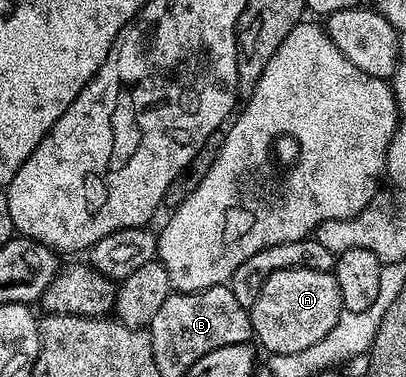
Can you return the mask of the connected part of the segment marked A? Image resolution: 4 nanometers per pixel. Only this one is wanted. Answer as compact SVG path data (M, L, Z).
M286 268L274 272L262 284L262 292L258 292L258 300L250 308L252 316L252 332L255 341L260 341L259 349L268 350L269 355L302 352L302 348L310 348L310 344L318 344L334 324L338 324L340 315L345 311L342 304L342 292L338 292L338 280L332 272L314 272L306 268Z

